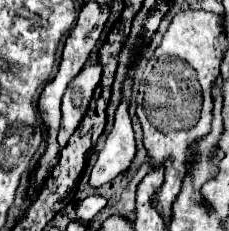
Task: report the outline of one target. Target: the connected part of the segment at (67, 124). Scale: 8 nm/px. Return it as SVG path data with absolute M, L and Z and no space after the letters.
M86 64L82 72L68 84L66 94L62 98L62 128L68 136L72 136L80 126L80 120L88 110L92 94L100 84L100 76L100 64Z

